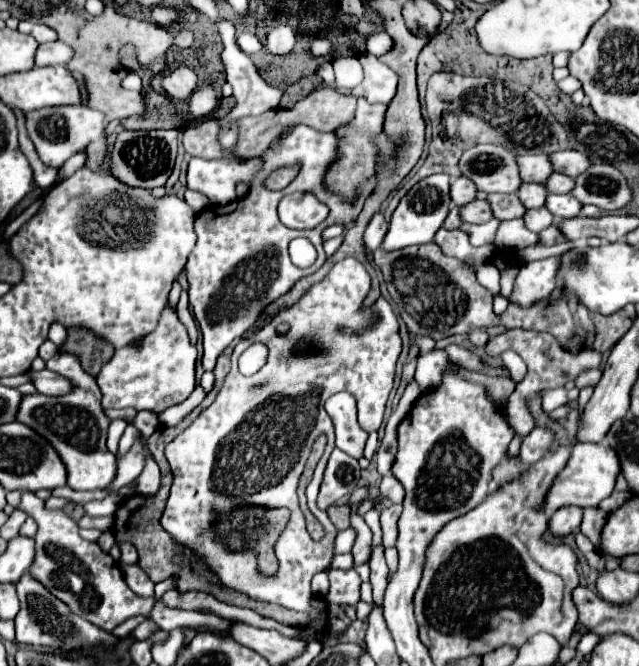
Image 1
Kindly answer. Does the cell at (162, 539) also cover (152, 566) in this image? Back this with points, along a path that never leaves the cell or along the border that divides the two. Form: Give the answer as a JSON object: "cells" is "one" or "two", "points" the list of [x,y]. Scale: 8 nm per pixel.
{"cells":"one","points":[[159,553]]}

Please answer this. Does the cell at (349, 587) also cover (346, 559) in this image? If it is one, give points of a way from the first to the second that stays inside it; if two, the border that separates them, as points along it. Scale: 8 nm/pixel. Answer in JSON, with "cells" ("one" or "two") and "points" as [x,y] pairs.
{"cells":"two","points":[[328,572],[334,569],[347,571],[348,569],[354,568]]}

